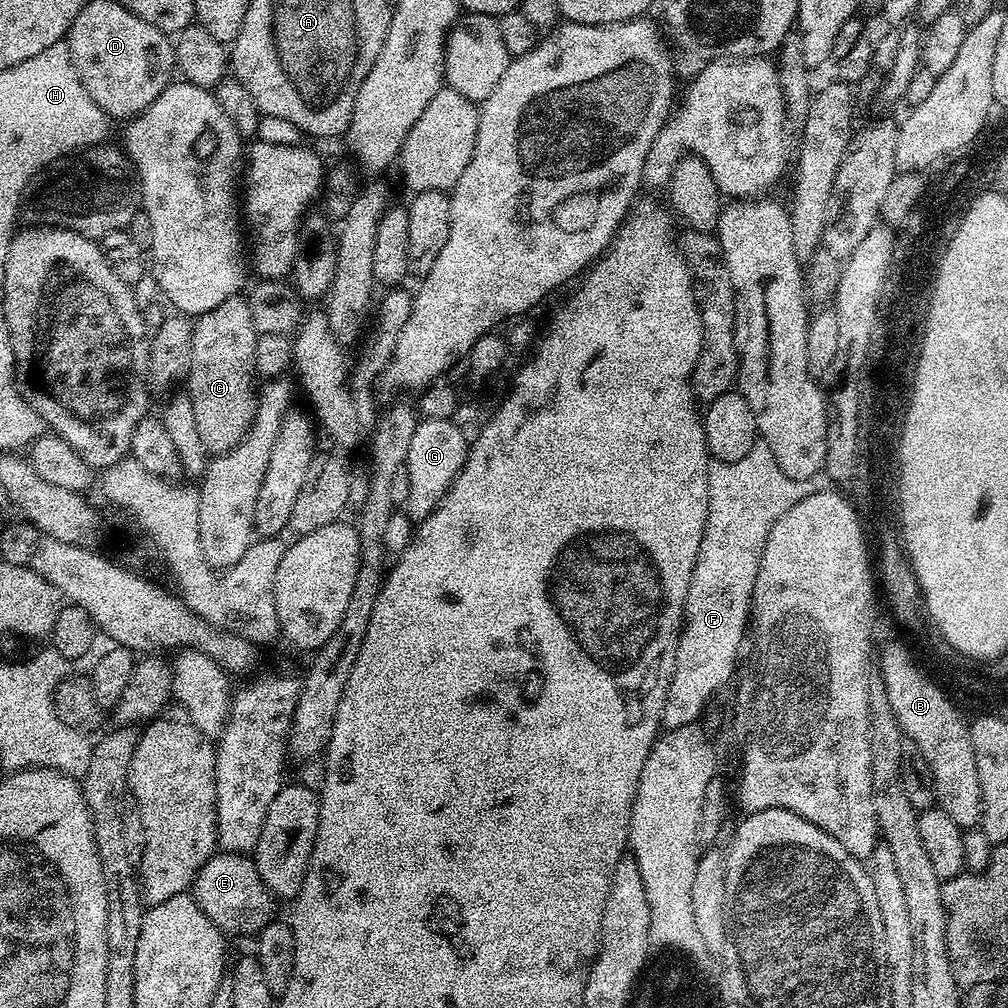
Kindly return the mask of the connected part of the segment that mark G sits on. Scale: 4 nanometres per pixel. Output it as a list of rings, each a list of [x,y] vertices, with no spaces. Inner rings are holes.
[[[421,419],[414,430],[414,438],[410,438],[410,450],[406,467],[410,474],[410,498],[406,505],[406,515],[409,520],[419,522],[424,520],[440,504],[440,499],[448,492],[449,486],[454,483],[456,476],[462,470],[464,459],[468,457],[470,440],[464,437],[462,429],[452,420]]]

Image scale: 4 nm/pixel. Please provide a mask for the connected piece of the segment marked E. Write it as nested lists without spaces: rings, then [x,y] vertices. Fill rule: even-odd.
[[[220,850],[213,854],[196,876],[194,895],[206,918],[229,937],[255,937],[277,915],[277,901],[262,882],[255,859],[239,852]]]

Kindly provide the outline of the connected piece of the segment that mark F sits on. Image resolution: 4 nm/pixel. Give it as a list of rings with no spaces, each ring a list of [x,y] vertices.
[[[757,439],[756,444],[750,446],[750,451],[743,458],[738,458],[738,462],[712,460],[709,463],[708,517],[702,534],[702,546],[698,550],[696,565],[692,571],[688,601],[684,604],[684,623],[680,633],[680,644],[676,648],[676,665],[664,707],[662,724],[665,729],[697,723],[712,695],[728,679],[731,681],[737,671],[736,659],[740,656],[740,643],[744,640],[744,631],[749,631],[750,628],[752,595],[760,556],[764,553],[768,531],[785,509],[783,503],[770,504],[770,500],[772,494],[781,492],[783,484],[786,484],[786,477],[782,474],[778,462],[774,462],[770,446],[766,446],[762,439]]]

